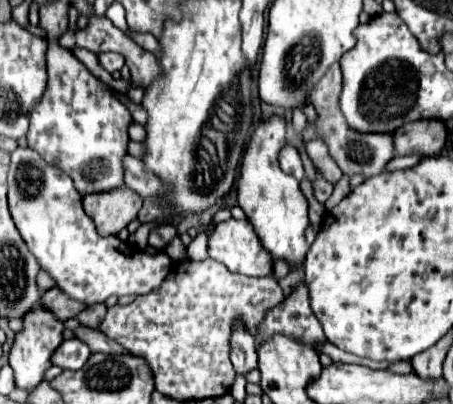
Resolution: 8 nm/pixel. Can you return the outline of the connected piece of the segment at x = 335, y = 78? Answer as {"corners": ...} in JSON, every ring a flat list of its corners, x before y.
{"corners":[[334,63,324,77,314,85,310,93,310,101,316,107,316,121,308,121,308,127,304,131,304,143,308,143,314,137,320,137,328,145,330,157,336,161,336,165,342,169,344,175,364,175,366,179,372,175,378,175,386,169,386,163,394,157,394,145,392,135,388,133,358,133,346,125,346,119,340,111,340,93,342,93,342,73,340,65]]}

